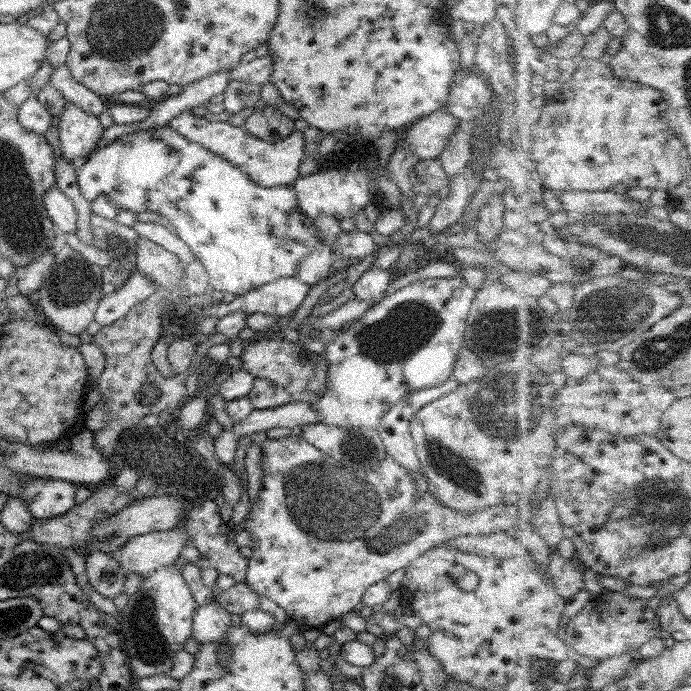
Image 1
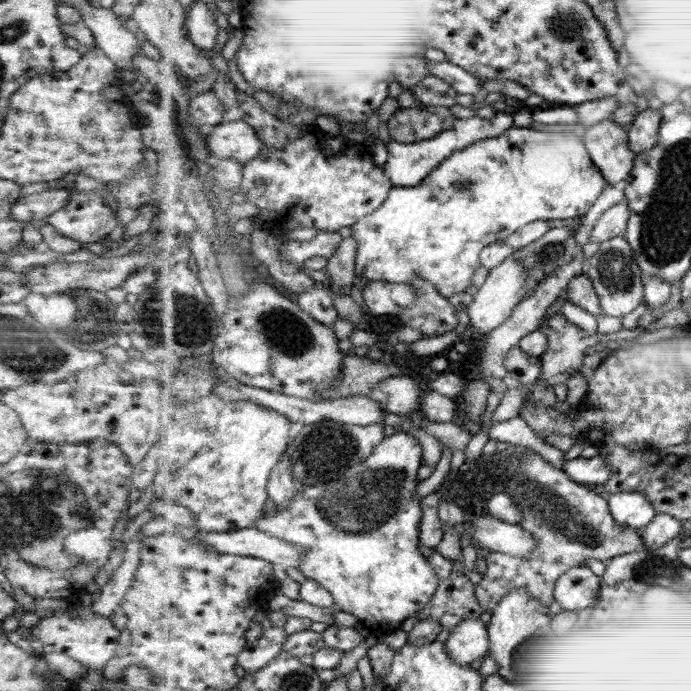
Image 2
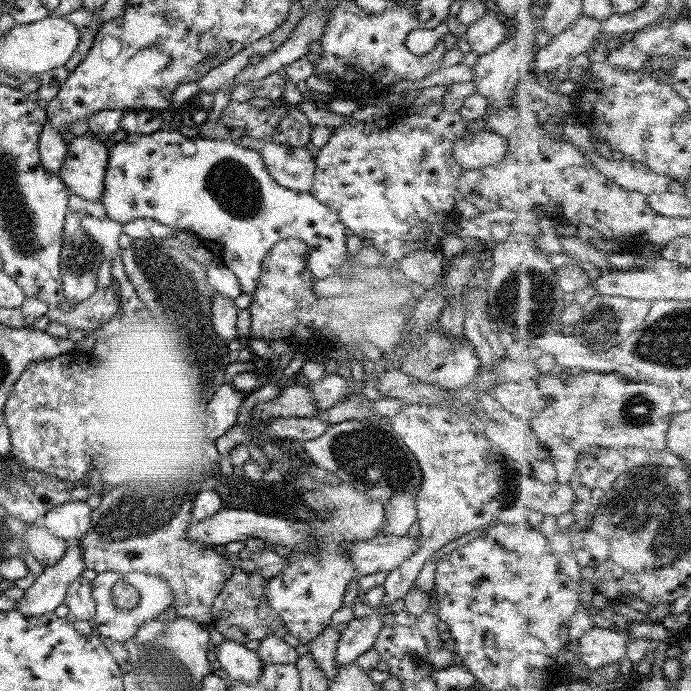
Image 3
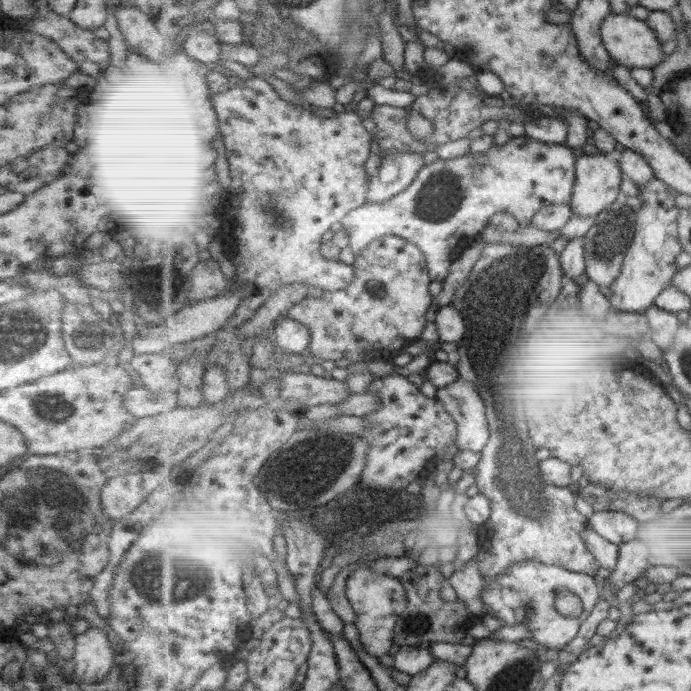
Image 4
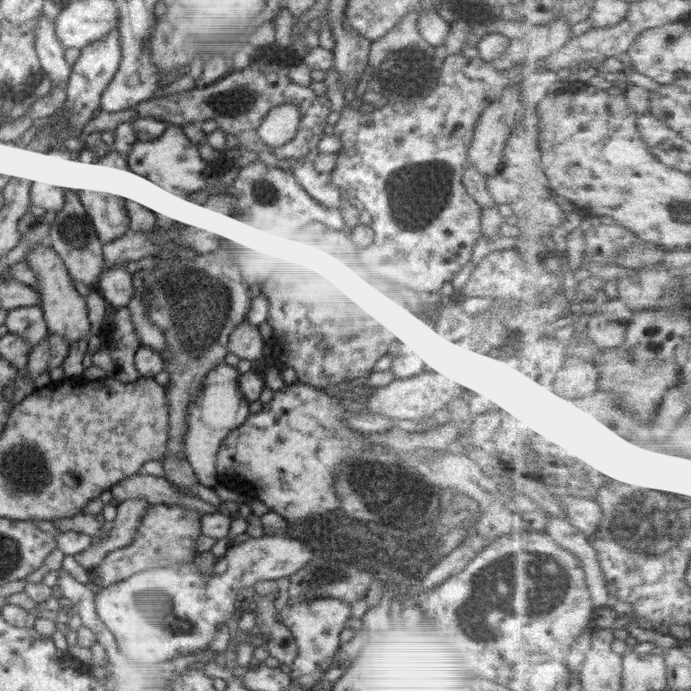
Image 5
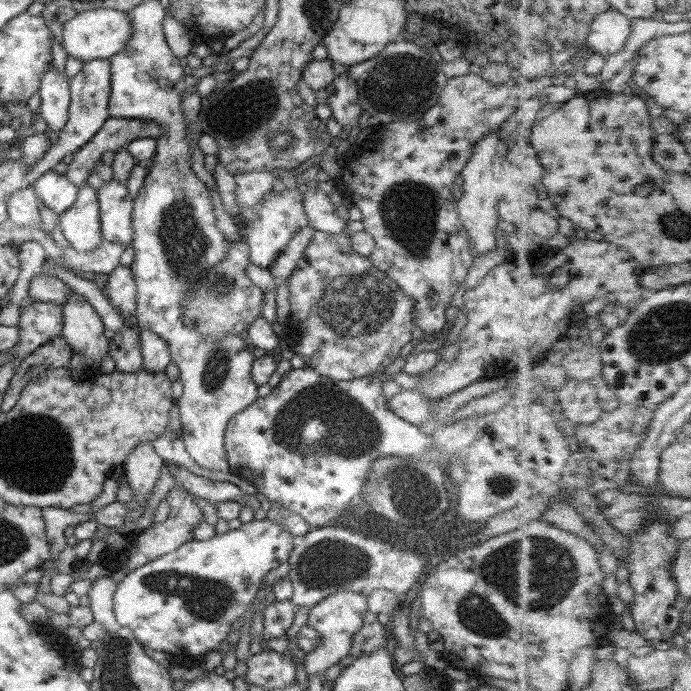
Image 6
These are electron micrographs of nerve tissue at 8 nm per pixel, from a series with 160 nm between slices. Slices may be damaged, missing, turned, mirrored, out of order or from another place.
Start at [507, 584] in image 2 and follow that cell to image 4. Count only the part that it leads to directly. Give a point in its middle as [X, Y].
[511, 288]

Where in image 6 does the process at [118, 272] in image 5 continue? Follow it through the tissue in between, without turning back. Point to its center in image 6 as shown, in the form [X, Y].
[121, 288]

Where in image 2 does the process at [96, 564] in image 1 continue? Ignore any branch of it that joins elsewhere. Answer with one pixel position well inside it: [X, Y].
[577, 589]

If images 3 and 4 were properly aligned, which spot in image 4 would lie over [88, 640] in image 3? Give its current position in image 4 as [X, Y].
[602, 640]

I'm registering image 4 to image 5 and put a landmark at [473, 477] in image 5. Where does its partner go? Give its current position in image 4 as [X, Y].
[211, 464]

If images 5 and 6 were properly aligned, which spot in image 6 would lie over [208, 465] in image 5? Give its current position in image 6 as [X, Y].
[216, 448]

